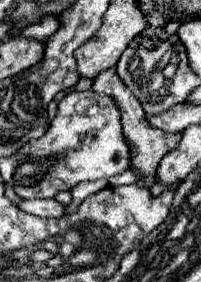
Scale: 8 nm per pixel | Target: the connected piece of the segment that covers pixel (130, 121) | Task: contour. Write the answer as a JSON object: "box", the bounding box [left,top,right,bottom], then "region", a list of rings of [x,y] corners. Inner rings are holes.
{"box":[92,69,180,189],"region":[[[114,69],[104,71],[102,75],[98,75],[98,77],[94,79],[94,87],[92,87],[92,89],[98,91],[98,93],[112,95],[112,97],[116,99],[118,109],[120,109],[120,115],[122,115],[124,135],[126,135],[126,139],[132,143],[132,159],[130,159],[132,171],[136,173],[136,177],[140,177],[136,185],[150,189],[152,183],[154,183],[154,175],[156,175],[156,167],[158,167],[160,159],[162,159],[166,153],[170,153],[172,149],[178,147],[180,135],[172,135],[172,133],[166,133],[166,131],[162,131],[162,129],[154,129],[154,127],[148,123],[146,113],[142,111],[138,99],[134,99],[134,95],[126,89],[126,85],[122,83],[122,79],[118,79],[118,75],[116,75]]]}

